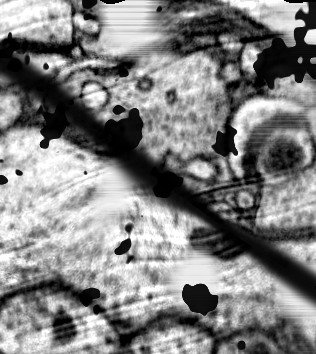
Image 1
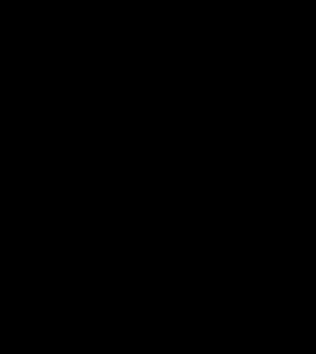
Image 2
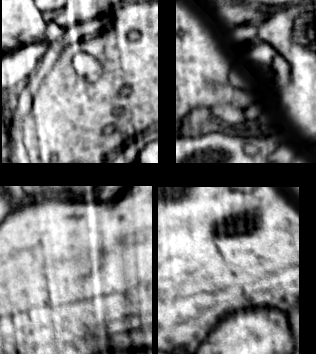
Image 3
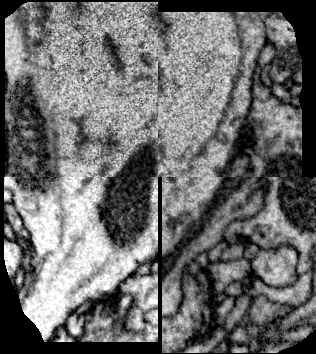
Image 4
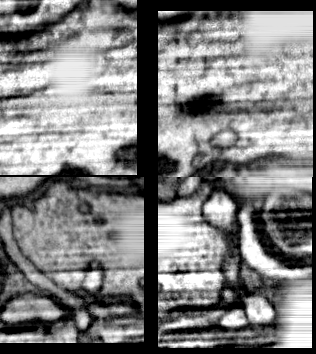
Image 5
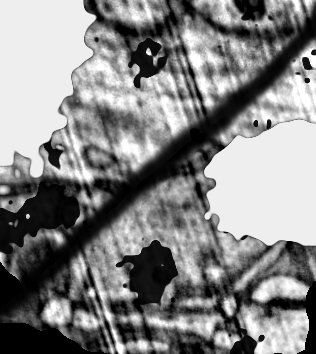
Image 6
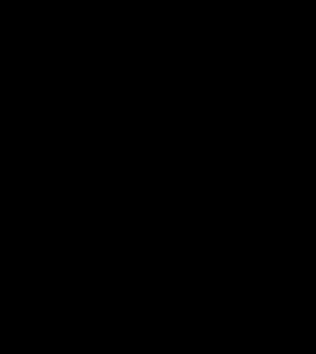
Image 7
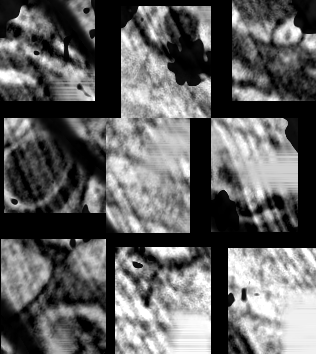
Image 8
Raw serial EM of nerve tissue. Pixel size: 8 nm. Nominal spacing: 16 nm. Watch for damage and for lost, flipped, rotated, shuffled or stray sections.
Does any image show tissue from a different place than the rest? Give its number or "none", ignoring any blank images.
4

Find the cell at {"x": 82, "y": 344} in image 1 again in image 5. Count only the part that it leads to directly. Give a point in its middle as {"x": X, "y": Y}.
{"x": 10, "y": 0}

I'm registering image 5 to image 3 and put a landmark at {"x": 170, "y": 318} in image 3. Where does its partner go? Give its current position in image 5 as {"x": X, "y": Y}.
{"x": 89, "y": 37}

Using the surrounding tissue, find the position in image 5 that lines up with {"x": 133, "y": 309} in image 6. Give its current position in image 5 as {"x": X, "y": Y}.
{"x": 188, "y": 313}

